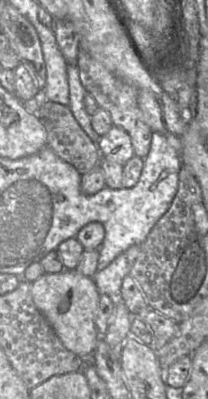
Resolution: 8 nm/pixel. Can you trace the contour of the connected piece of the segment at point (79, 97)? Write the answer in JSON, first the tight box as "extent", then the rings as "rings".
{"extent":[67,63,100,144],"rings":[[[67,63],[67,77],[69,85],[68,107],[89,138],[97,144],[100,136],[92,128],[91,115],[85,110],[84,96],[87,92],[80,81],[76,65]]]}

